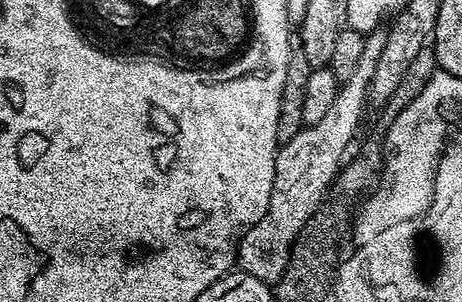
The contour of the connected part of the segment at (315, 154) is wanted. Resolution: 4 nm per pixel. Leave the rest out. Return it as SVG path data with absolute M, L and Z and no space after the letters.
M384 30L368 32L355 71L338 86L335 105L331 105L327 117L323 117L316 125L302 127L295 137L291 137L291 141L280 144L267 213L263 213L261 220L241 238L241 244L237 246L236 266L251 273L251 277L259 277L259 281L270 285L276 285L283 277L293 252L293 243L316 213L316 207L323 202L331 177L346 162L345 150L356 137L361 114L369 103L371 77L375 77L375 65L383 54L383 45L387 45Z

